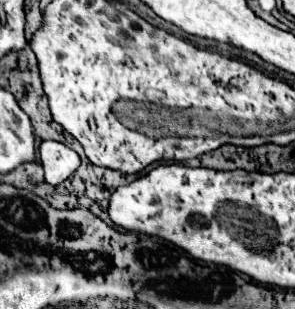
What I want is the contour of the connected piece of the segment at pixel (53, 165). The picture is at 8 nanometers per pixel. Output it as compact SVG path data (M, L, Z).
M42 141L40 143L40 163L44 167L44 179L50 185L60 185L66 181L80 165L80 157L58 141Z

